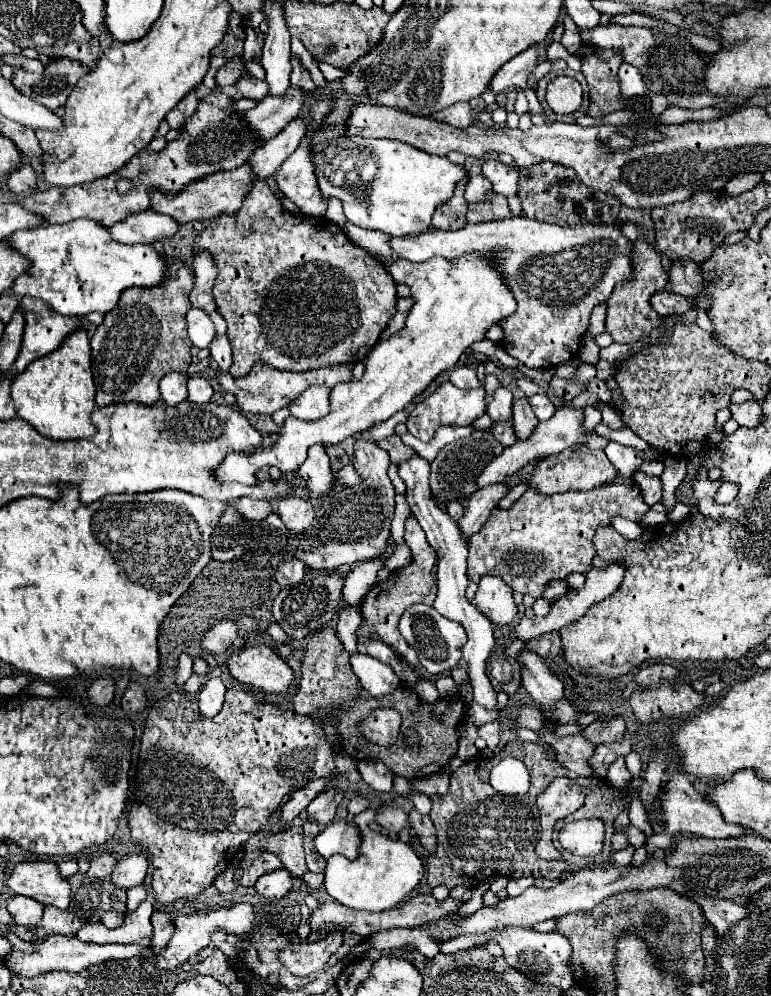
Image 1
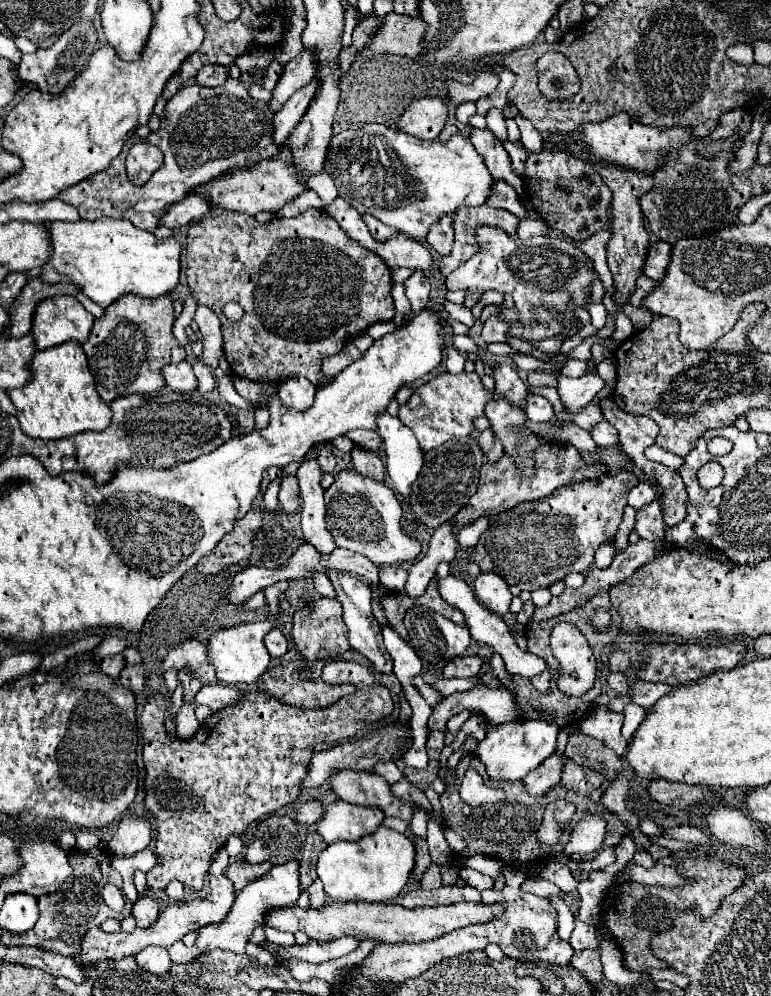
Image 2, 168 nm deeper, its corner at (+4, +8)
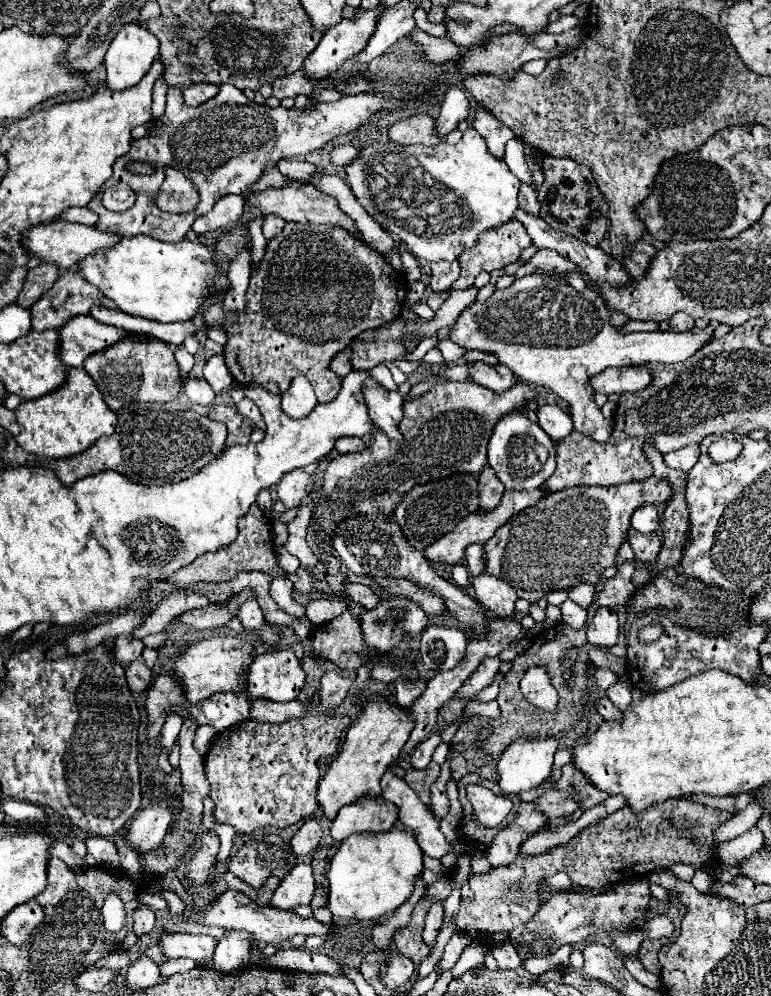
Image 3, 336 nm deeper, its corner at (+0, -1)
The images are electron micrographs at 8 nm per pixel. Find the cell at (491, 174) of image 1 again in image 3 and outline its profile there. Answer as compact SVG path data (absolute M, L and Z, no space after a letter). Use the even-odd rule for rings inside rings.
M475 109L475 117L473 117L471 125L485 139L491 155L497 159L503 159L505 157L505 143L509 139L513 139L515 133L509 127L505 127L497 117L493 117L493 113L489 113L487 109Z

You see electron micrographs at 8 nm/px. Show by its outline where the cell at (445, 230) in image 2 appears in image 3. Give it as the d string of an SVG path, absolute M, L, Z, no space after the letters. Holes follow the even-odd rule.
M437 261L431 263L431 289L433 291L449 291L451 283L459 277L459 261Z

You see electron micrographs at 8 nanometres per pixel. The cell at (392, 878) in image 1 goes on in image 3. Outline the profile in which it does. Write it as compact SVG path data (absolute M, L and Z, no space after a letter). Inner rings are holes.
M391 829L371 837L347 837L341 841L327 871L329 879L329 911L333 917L363 921L379 919L403 905L415 885L415 877L423 871L423 853L415 837L407 831Z

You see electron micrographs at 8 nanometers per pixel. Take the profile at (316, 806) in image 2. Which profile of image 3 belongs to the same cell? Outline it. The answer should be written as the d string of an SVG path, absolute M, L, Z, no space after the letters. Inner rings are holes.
M317 817L305 819L303 827L293 835L291 847L297 855L309 855L319 847L321 841L321 823Z

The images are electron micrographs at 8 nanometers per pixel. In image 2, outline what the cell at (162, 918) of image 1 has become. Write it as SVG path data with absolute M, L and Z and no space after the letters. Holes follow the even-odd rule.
M149 894L139 896L139 900L133 904L133 918L139 928L149 928L159 918L159 902Z

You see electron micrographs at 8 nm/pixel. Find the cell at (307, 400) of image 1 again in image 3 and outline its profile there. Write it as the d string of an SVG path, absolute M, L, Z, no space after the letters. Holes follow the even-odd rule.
M305 375L295 377L295 381L291 383L291 389L287 389L287 393L283 393L281 399L283 399L281 401L283 411L293 419L307 417L317 405L317 397Z

